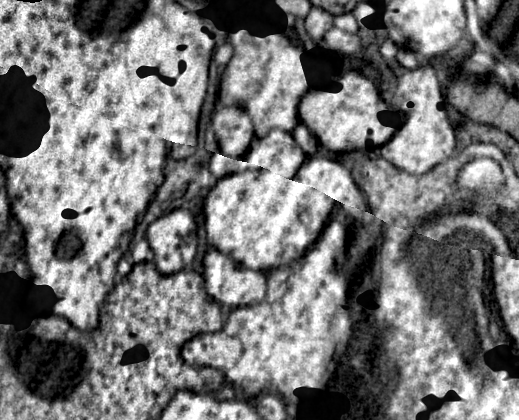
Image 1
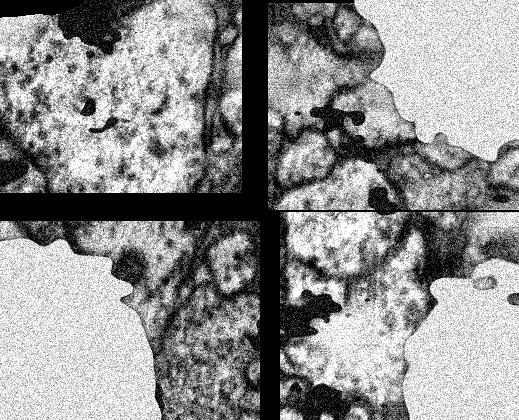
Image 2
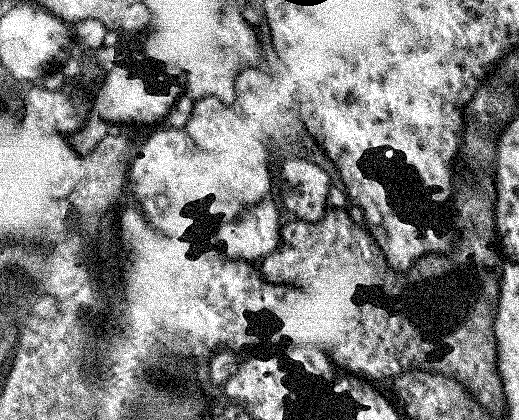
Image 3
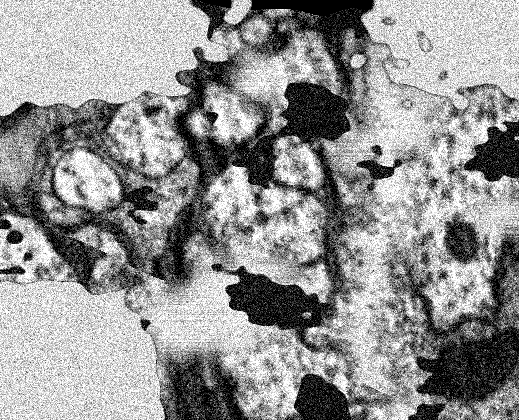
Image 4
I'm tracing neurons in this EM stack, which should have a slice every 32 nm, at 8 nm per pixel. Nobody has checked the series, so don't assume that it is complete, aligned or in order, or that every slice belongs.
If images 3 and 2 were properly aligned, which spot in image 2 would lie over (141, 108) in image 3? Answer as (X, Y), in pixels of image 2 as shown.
(377, 131)

